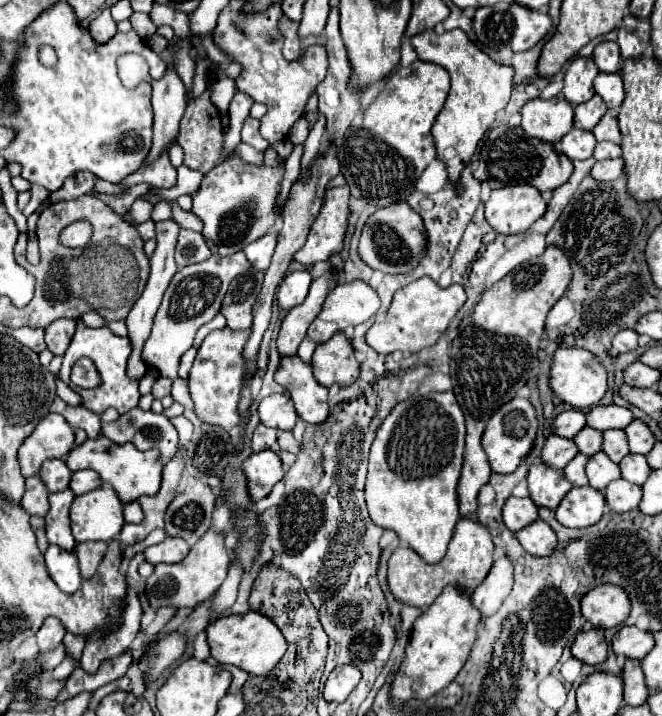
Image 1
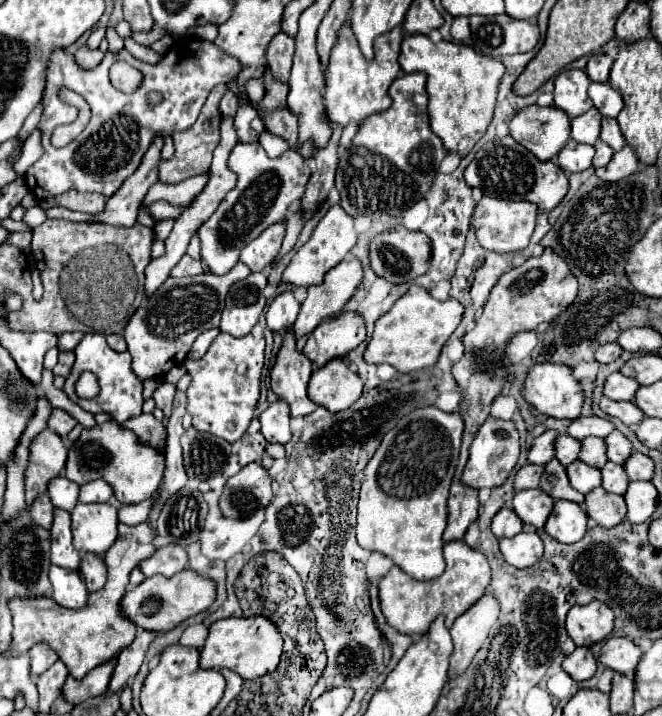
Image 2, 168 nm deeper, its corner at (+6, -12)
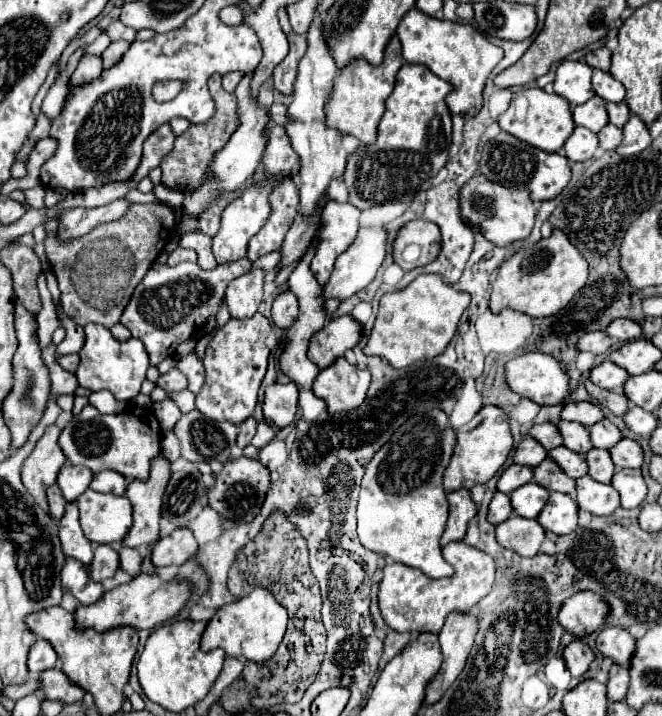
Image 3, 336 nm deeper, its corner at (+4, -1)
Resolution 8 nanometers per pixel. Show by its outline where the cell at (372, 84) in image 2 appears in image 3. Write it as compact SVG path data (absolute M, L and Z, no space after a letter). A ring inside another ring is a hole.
M396 35L390 39L390 43L384 49L382 65L370 65L362 57L346 63L338 71L330 97L326 101L328 127L336 127L338 131L350 133L362 143L370 145L376 139L376 127L378 127L380 117L384 115L384 101L394 89L394 77L400 67L402 67L402 51L400 51L400 41Z

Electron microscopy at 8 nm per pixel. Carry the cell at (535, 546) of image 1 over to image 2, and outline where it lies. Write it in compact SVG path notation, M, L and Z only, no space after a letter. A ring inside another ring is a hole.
M532 528L522 530L512 538L500 540L500 552L506 558L506 562L512 564L514 568L528 568L536 564L542 558L542 550L544 550L544 544L536 534L536 530Z

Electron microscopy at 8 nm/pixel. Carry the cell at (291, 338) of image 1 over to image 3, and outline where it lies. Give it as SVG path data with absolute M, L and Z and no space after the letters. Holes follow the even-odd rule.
M378 225L378 227L360 229L354 243L336 259L334 271L332 271L330 279L328 279L328 283L322 287L322 297L324 299L334 297L334 299L344 301L344 299L352 297L354 293L362 291L374 279L378 267L384 261L384 255L386 255L386 231L384 231L384 227Z

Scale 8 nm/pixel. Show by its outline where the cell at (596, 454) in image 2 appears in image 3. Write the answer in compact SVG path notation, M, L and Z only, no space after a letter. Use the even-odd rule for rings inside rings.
M560 421L558 427L560 427L560 433L564 437L564 447L568 447L580 455L586 455L594 447L590 441L590 431L584 425Z

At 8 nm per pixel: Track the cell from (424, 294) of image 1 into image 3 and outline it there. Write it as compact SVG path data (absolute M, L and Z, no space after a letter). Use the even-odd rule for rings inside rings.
M420 275L406 289L388 293L380 299L380 311L372 327L366 355L384 357L392 367L406 367L414 361L426 361L440 355L456 333L464 309L470 305L470 295L446 285L442 277Z

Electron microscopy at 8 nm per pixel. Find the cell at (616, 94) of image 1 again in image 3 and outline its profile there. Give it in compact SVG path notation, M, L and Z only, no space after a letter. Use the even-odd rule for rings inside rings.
M594 69L594 77L592 77L592 85L596 95L600 95L604 101L614 101L620 103L624 99L624 85L620 81L616 81L608 71L602 69Z

